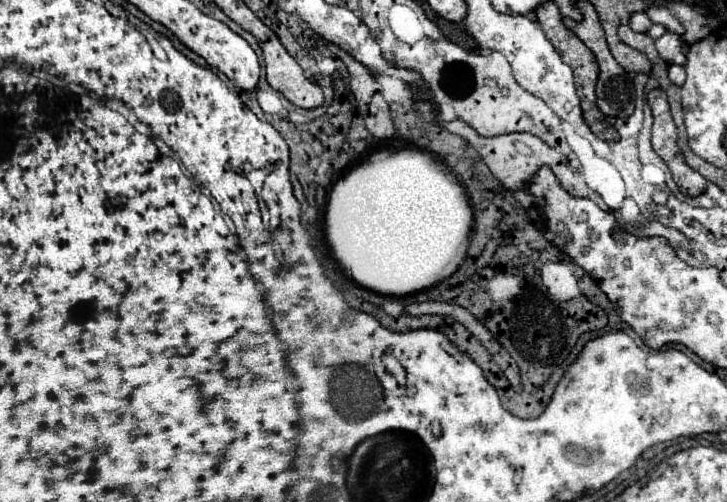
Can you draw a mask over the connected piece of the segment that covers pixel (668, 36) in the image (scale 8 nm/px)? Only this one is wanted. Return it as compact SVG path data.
M665 32L659 40L655 40L655 46L657 46L657 52L659 52L659 56L663 60L667 60L669 64L681 64L681 66L685 66L687 58L685 58L683 42L681 42L679 34Z

